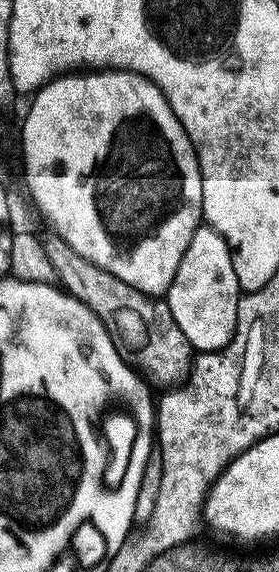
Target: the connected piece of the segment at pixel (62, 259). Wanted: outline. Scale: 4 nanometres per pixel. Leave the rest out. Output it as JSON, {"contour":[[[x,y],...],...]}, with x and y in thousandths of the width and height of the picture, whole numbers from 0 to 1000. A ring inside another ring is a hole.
{"contour":[[[179,413],[161,425],[172,455],[186,455],[237,510],[337,547],[358,566],[376,570],[427,622],[462,633],[527,670],[556,677],[634,678],[677,663],[703,614],[674,587],[645,580],[645,566],[631,566],[591,524],[505,514],[473,503],[473,497],[444,497],[444,490],[401,483],[401,476],[301,455],[222,416]]]}

